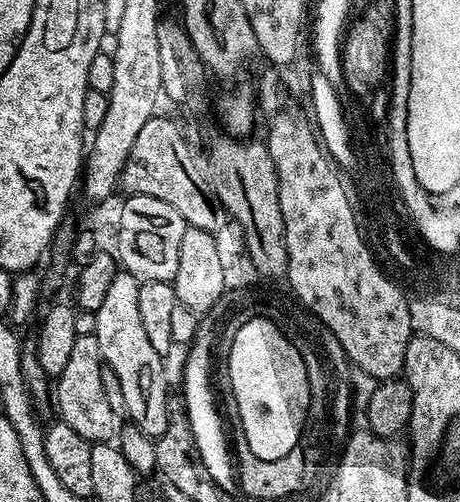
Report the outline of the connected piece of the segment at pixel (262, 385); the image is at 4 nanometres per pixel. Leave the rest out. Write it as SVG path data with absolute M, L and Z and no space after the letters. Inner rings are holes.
M263 315L257 316L237 331L232 350L227 353L225 375L231 379L229 390L237 402L238 427L243 432L250 450L262 460L285 458L285 454L289 454L289 450L297 446L311 405L309 378L305 374L305 362L301 362L301 354L295 349L295 341L282 334L281 330Z

